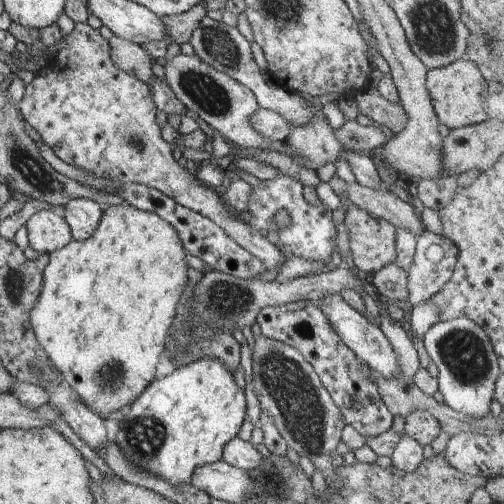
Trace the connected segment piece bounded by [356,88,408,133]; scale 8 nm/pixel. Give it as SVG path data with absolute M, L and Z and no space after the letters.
M372 88L360 92L356 97L356 104L359 112L378 122L382 126L387 126L395 132L402 132L407 125L407 112L398 101L390 102Z

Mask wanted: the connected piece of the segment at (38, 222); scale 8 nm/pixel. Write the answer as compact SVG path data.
M40 209L25 224L29 246L40 254L50 254L73 240L70 225L61 211Z

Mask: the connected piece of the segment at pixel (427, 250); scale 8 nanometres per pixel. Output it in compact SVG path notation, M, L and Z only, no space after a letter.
M424 230L417 238L416 254L408 272L409 300L415 306L436 294L455 270L456 245L446 238Z

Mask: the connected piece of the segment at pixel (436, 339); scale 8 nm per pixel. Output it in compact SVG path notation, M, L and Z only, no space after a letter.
M466 317L451 321L438 321L423 336L424 346L439 370L437 381L445 406L466 417L477 419L491 415L490 404L495 394L495 384L501 373L498 356L486 331Z

